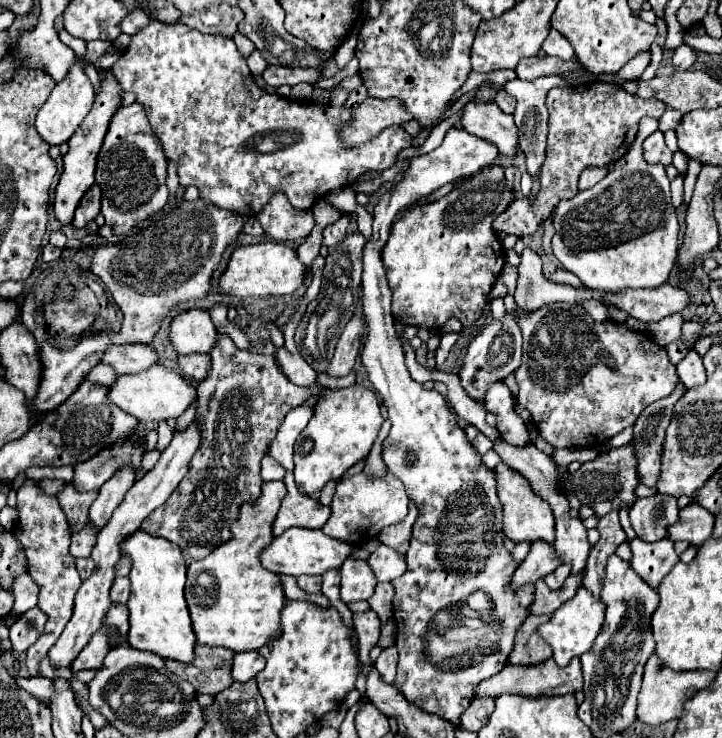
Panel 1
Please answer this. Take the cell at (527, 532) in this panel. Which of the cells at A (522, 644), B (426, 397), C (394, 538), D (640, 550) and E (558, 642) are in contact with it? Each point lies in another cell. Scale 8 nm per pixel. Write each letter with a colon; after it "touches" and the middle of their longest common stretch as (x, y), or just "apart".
A: apart
B: touches (499, 502)
C: apart
D: apart
E: apart

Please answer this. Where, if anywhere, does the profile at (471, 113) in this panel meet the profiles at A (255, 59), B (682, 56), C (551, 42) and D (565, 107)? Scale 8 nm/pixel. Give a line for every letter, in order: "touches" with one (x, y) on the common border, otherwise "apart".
A: apart
B: apart
C: apart
D: apart

